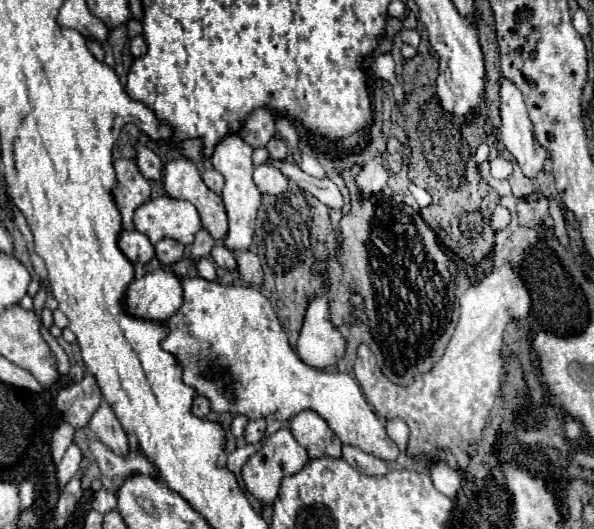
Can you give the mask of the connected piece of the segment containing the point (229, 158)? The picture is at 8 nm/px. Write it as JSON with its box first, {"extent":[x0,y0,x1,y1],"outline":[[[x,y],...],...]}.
{"extent":[210,134,262,250],"outline":[[[232,134],[216,146],[210,160],[212,160],[212,166],[226,178],[226,186],[222,190],[222,200],[224,200],[224,206],[228,212],[230,226],[228,226],[228,234],[222,242],[228,250],[248,250],[248,246],[252,244],[252,234],[254,234],[254,226],[256,226],[256,212],[258,212],[260,200],[262,200],[262,192],[258,192],[258,188],[252,180],[252,148],[238,134]]]}

